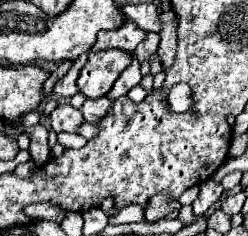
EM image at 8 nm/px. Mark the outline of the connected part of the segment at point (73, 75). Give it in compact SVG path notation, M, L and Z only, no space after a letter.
M80 56L80 60L74 60L72 68L68 70L68 74L64 78L60 78L56 82L56 86L52 88L52 94L58 96L58 98L64 98L64 100L70 100L74 94L78 94L78 86L76 86L76 80L78 80L78 72L82 70L82 66L86 64L88 56Z

